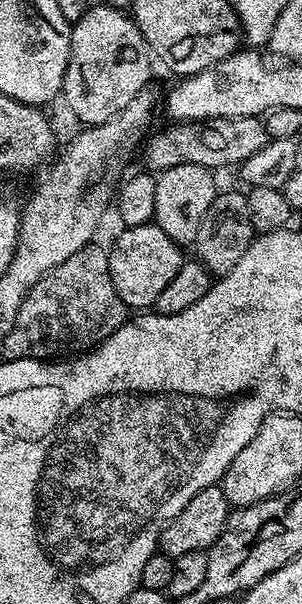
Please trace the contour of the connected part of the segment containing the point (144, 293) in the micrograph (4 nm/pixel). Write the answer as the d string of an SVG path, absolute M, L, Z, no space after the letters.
M154 222L123 228L120 233L120 236L109 244L107 253L113 286L121 302L125 302L128 309L150 309L157 294L161 294L161 290L165 290L165 285L177 275L177 270L181 270L185 259L184 249L175 244L173 238L169 238L169 234L165 234L165 230L161 230Z

